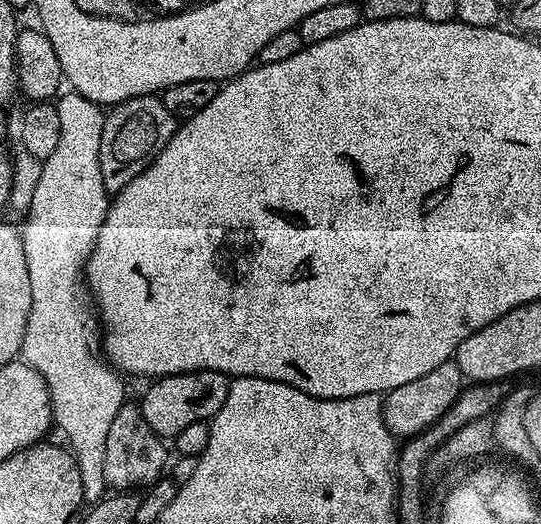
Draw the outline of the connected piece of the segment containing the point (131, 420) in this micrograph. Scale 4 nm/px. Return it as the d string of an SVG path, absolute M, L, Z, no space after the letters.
M126 403L115 415L111 431L107 431L105 458L101 461L101 475L106 486L113 491L137 491L154 481L162 480L167 469L166 442L143 417L140 404Z

